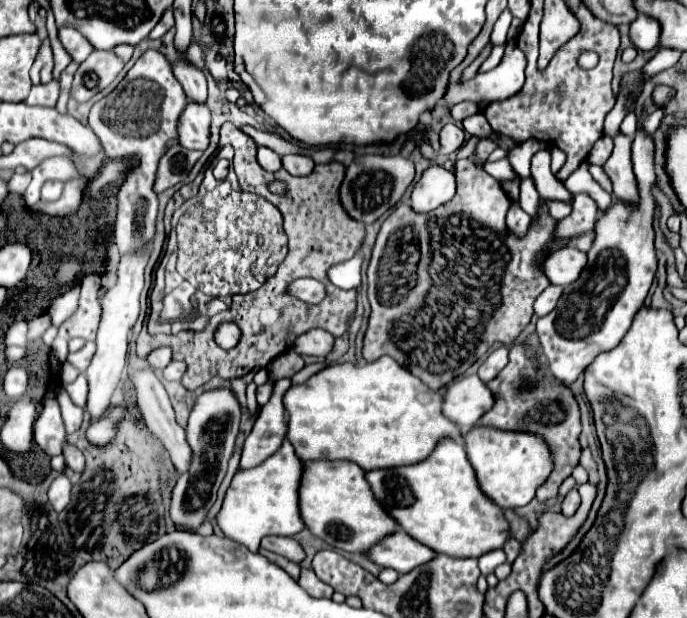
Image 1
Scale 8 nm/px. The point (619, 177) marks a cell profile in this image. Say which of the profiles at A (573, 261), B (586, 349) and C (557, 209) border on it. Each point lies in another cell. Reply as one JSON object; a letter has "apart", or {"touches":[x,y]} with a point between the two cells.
{"A":"apart","B":{"touches":[635,178]},"C":"apart"}

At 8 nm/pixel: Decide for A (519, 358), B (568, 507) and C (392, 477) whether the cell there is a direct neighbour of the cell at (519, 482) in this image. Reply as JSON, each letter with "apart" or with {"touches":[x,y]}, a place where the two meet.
{"A":{"touches":[532,432]},"B":"apart","C":{"touches":[478,479]}}

